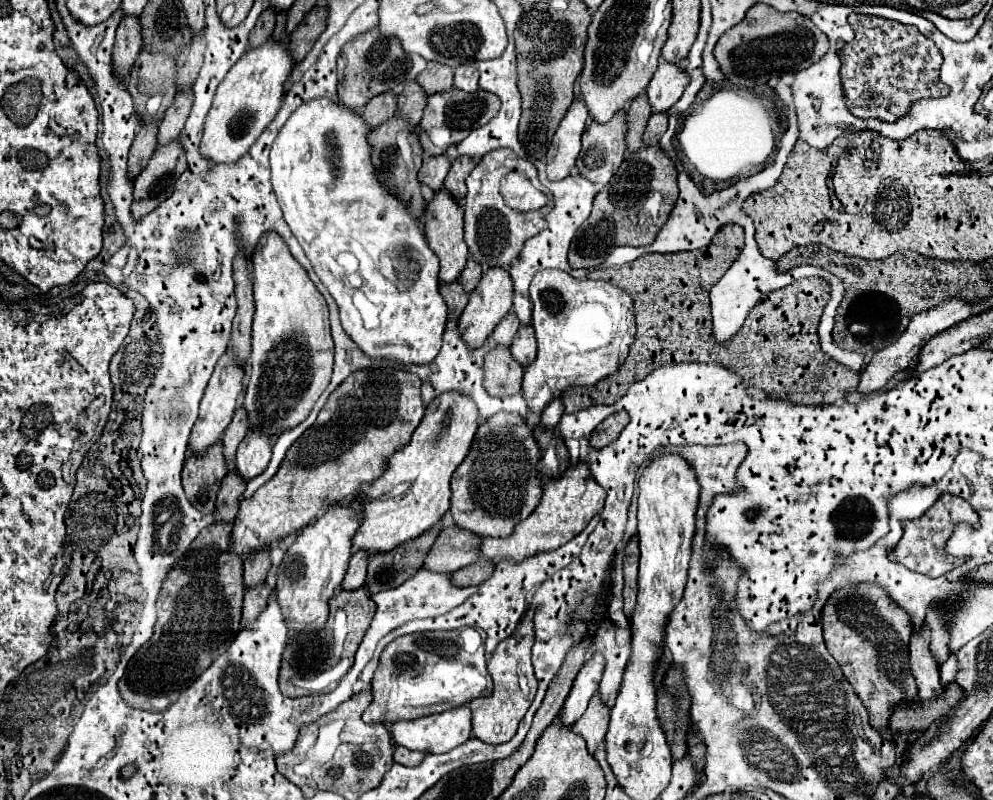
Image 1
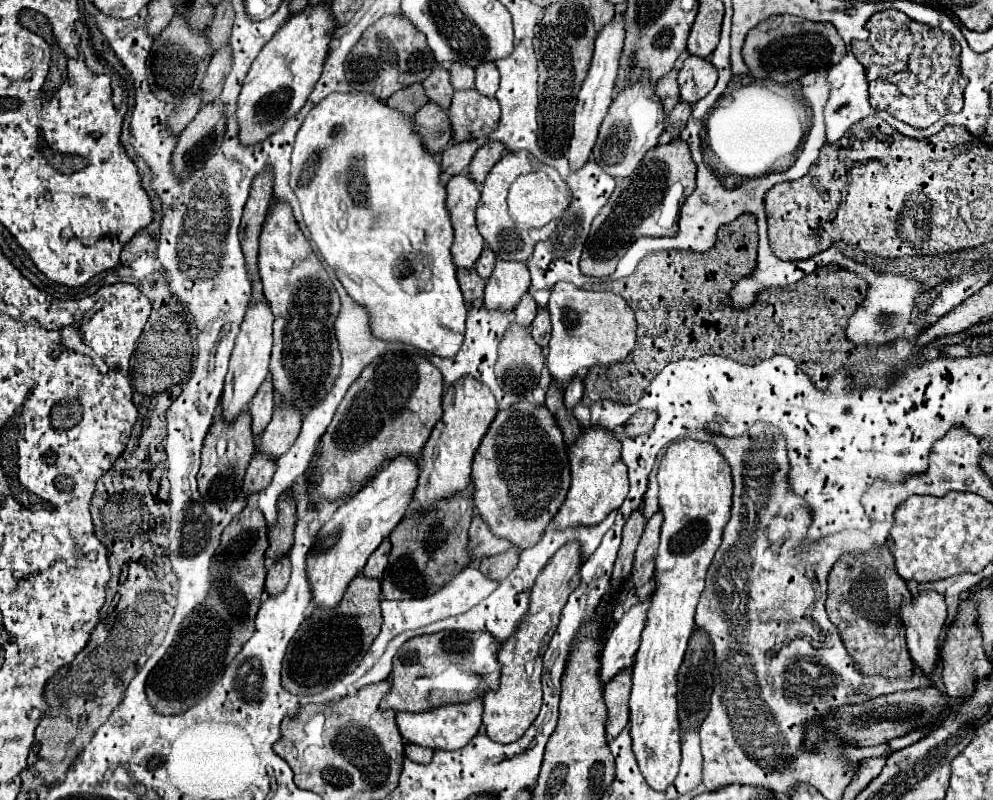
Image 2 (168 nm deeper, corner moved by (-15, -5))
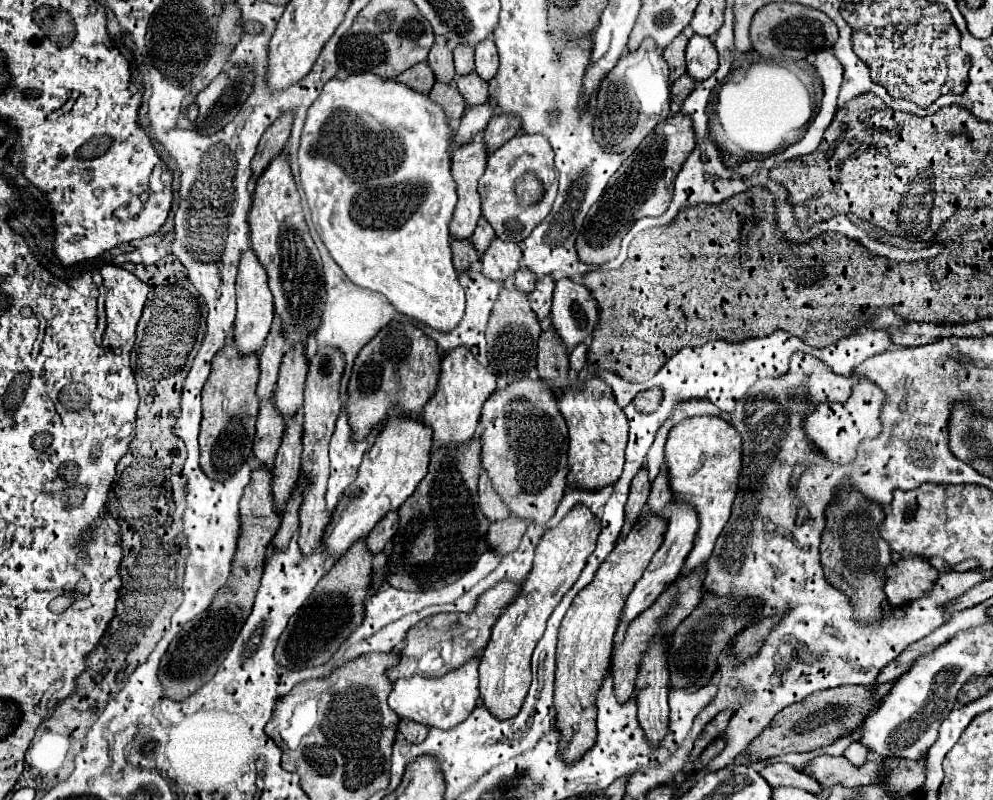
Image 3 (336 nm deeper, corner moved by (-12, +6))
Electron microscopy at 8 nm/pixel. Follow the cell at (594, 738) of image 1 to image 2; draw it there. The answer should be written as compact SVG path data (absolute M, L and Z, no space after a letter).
M624 670L612 678L604 686L604 702L608 708L606 718L606 734L620 734L628 726L628 696L630 696L630 674L632 670Z

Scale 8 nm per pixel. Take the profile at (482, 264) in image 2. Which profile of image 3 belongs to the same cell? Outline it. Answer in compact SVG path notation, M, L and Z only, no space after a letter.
M479 217L475 233L473 233L473 237L469 237L469 239L471 239L471 243L475 245L475 249L477 249L479 253L485 253L485 249L489 247L489 241L491 241L493 237L495 237L493 227L485 221L485 217Z

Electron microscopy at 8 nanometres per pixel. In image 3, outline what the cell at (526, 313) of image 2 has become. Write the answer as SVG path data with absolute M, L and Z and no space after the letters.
M519 269L515 273L515 287L525 293L531 293L535 287L535 273L531 269Z

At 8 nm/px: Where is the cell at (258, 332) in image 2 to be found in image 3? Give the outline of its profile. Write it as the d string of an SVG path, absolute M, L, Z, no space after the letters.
M247 249L241 255L237 271L237 319L235 319L235 343L243 355L255 353L263 347L263 341L271 329L273 321L273 297L267 285L267 273L257 261L257 255Z

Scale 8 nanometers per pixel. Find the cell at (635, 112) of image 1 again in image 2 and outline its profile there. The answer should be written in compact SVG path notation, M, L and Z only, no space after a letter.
M674 68L670 74L666 74L658 84L656 84L656 96L660 96L660 102L664 106L664 116L672 112L672 108L678 104L680 94L678 94L678 82L676 82L678 70Z

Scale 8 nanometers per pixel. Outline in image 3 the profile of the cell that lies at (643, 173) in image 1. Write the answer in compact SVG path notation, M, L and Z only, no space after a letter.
M675 113L623 161L617 173L609 179L603 195L599 201L589 209L583 229L577 237L577 253L579 259L587 265L603 265L619 255L619 245L625 233L633 227L633 223L641 217L653 217L665 213L671 201L671 189L667 189L667 181L671 181L683 161L687 159L689 151L695 147L695 133L689 115Z

